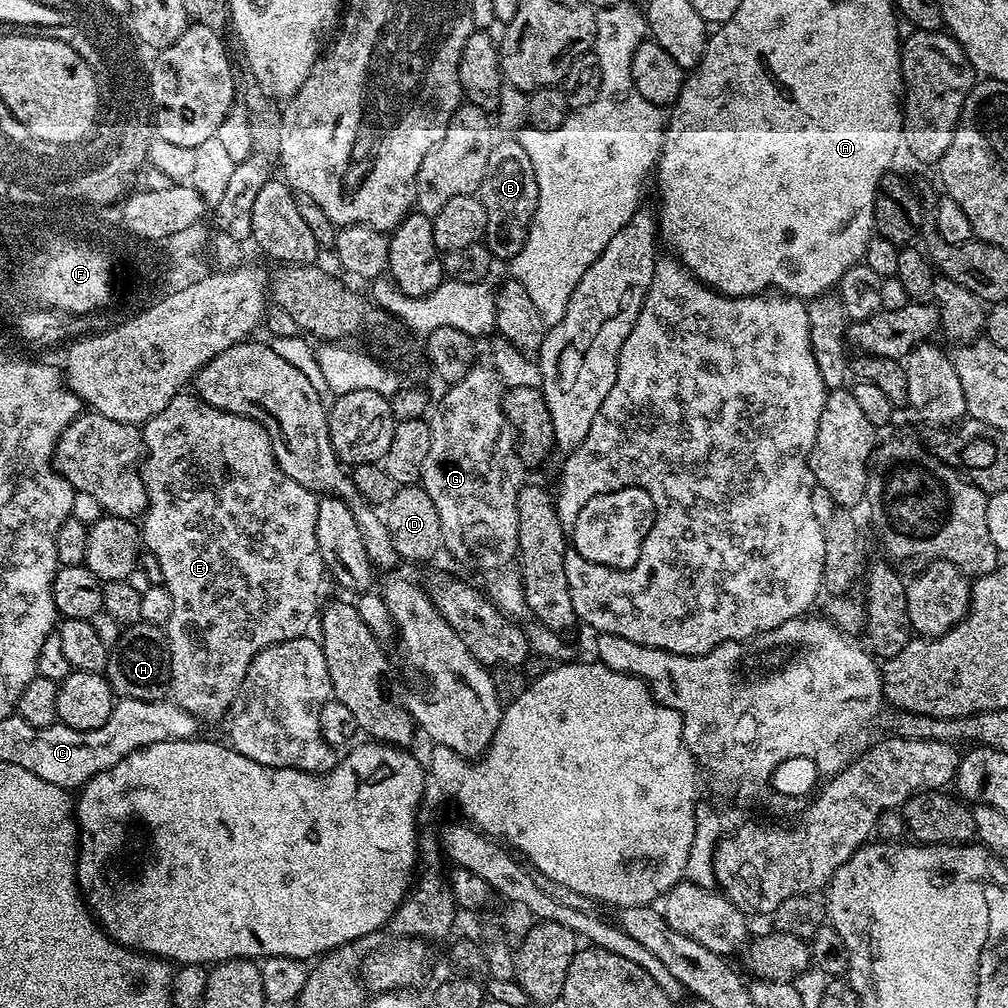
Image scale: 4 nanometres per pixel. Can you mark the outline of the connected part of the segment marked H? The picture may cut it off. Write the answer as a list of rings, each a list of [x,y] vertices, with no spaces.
[[[143,622],[125,627],[108,653],[106,679],[117,697],[126,700],[165,699],[172,682],[167,631],[161,625]]]

